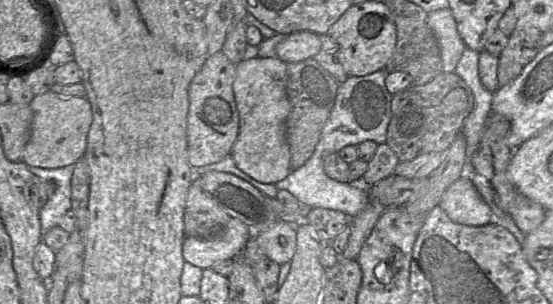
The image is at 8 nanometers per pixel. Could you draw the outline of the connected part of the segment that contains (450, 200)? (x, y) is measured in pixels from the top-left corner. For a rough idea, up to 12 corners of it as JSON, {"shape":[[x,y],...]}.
{"shape":[[468,176],[438,205],[458,224],[493,223],[490,206]]}

